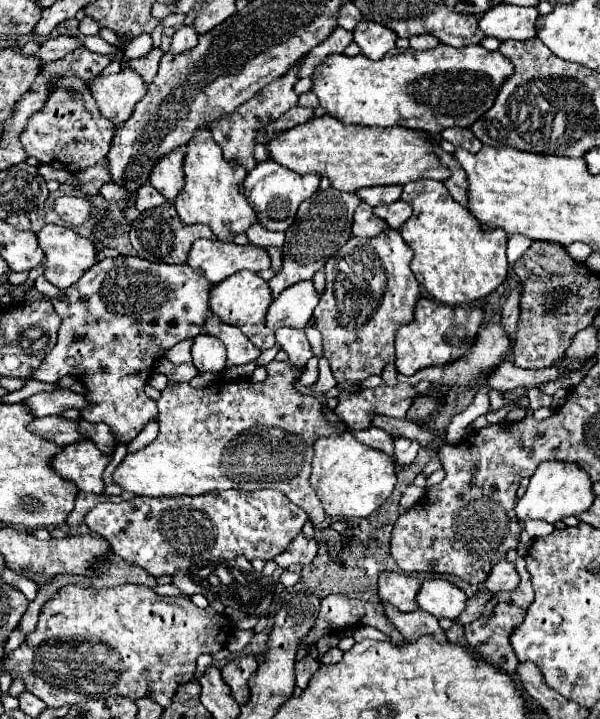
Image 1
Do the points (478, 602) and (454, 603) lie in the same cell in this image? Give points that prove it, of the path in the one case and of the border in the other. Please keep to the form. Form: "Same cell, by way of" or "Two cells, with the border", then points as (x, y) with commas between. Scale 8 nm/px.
Two cells, with the border (455, 621), (455, 619), (458, 618), (458, 616), (460, 616), (460, 614), (465, 610), (468, 598)

